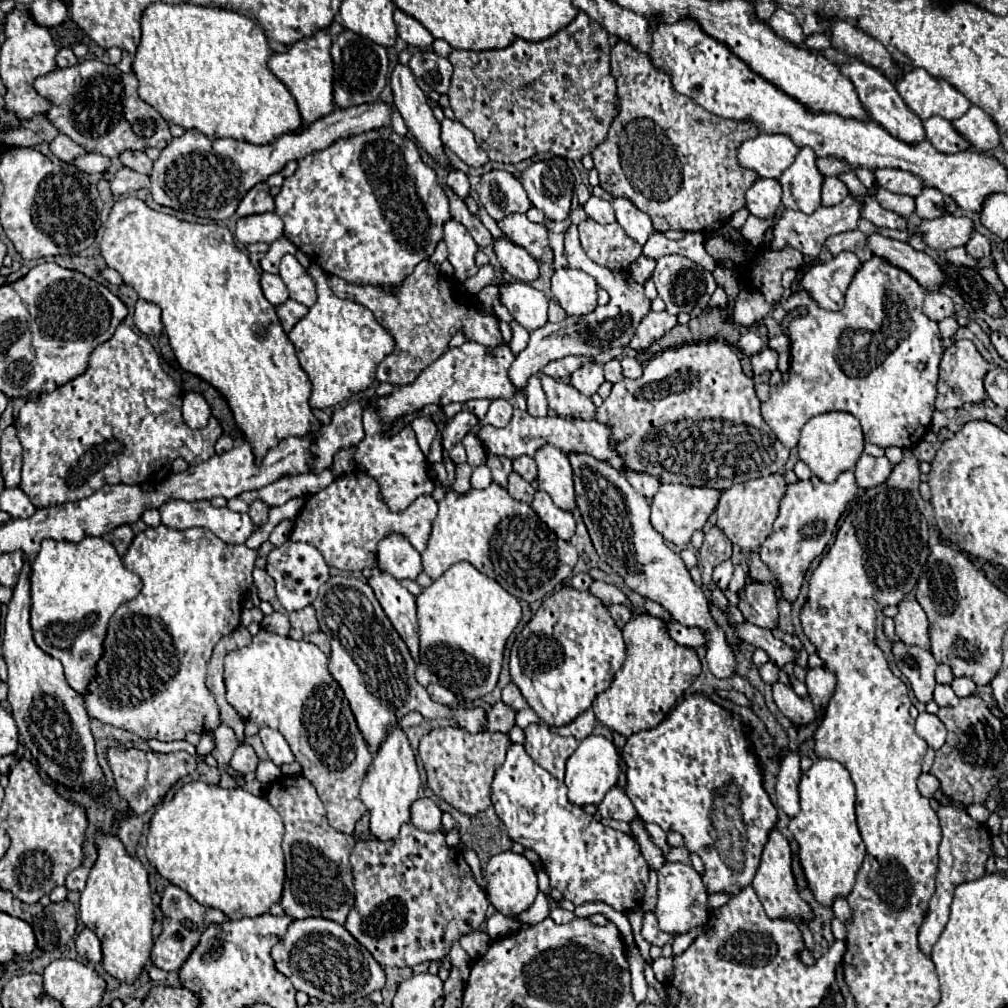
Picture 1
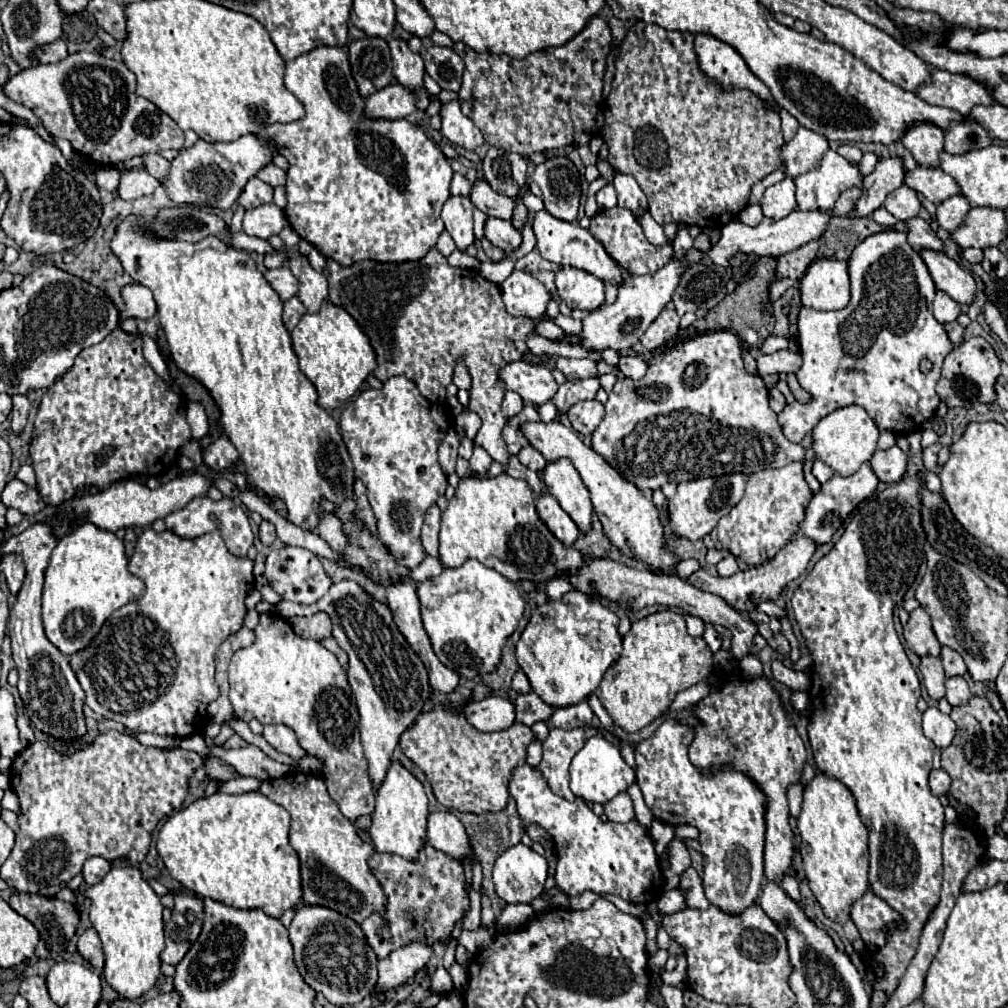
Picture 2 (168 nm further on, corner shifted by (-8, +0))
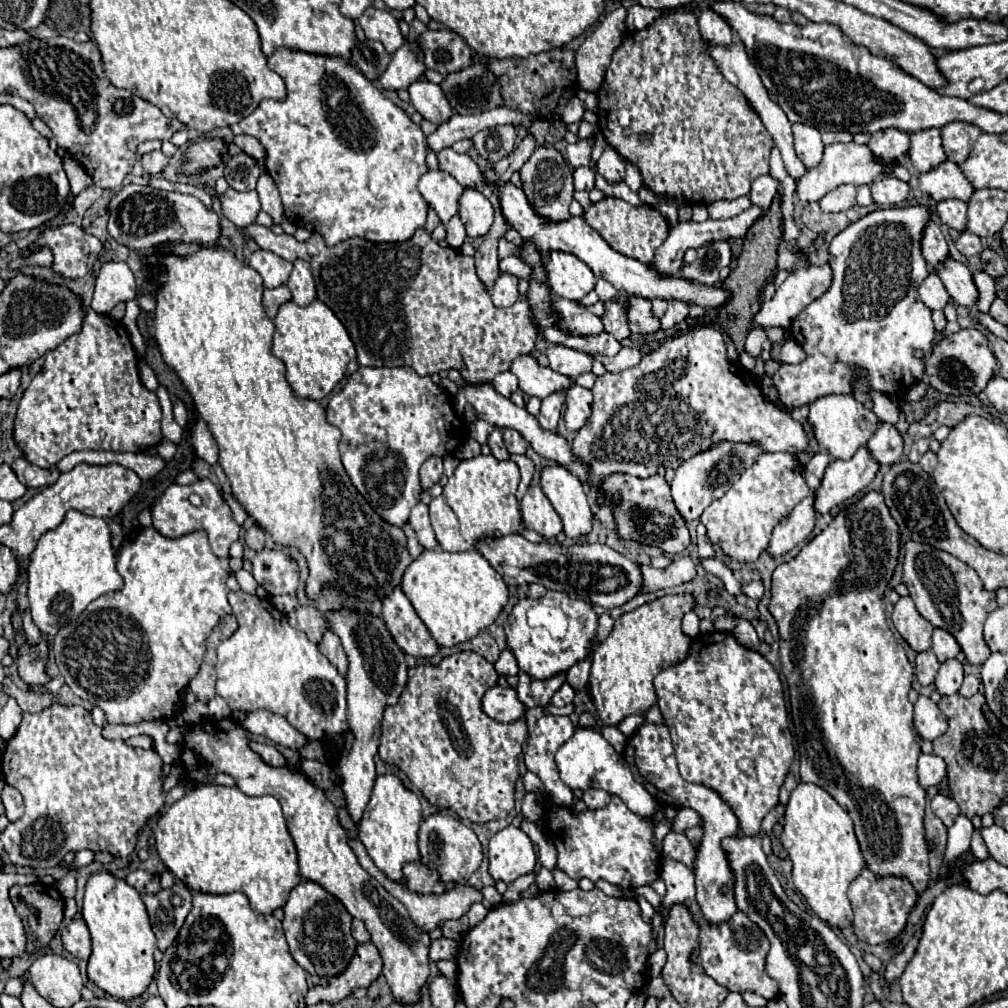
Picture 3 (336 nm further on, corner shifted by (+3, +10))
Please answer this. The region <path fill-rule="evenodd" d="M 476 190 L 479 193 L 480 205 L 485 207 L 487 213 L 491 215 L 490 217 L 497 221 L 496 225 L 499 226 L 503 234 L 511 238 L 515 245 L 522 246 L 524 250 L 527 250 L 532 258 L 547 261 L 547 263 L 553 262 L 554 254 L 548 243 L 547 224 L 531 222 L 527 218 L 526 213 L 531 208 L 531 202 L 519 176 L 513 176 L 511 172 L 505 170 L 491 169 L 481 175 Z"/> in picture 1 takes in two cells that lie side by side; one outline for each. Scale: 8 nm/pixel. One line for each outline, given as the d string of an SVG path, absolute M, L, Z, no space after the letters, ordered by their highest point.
M489 170L481 175L476 187L480 205L495 221L511 213L527 213L531 202L520 177L505 170Z
M511 213L496 222L501 232L522 246L532 258L552 263L554 254L548 243L547 224L531 222L526 213Z

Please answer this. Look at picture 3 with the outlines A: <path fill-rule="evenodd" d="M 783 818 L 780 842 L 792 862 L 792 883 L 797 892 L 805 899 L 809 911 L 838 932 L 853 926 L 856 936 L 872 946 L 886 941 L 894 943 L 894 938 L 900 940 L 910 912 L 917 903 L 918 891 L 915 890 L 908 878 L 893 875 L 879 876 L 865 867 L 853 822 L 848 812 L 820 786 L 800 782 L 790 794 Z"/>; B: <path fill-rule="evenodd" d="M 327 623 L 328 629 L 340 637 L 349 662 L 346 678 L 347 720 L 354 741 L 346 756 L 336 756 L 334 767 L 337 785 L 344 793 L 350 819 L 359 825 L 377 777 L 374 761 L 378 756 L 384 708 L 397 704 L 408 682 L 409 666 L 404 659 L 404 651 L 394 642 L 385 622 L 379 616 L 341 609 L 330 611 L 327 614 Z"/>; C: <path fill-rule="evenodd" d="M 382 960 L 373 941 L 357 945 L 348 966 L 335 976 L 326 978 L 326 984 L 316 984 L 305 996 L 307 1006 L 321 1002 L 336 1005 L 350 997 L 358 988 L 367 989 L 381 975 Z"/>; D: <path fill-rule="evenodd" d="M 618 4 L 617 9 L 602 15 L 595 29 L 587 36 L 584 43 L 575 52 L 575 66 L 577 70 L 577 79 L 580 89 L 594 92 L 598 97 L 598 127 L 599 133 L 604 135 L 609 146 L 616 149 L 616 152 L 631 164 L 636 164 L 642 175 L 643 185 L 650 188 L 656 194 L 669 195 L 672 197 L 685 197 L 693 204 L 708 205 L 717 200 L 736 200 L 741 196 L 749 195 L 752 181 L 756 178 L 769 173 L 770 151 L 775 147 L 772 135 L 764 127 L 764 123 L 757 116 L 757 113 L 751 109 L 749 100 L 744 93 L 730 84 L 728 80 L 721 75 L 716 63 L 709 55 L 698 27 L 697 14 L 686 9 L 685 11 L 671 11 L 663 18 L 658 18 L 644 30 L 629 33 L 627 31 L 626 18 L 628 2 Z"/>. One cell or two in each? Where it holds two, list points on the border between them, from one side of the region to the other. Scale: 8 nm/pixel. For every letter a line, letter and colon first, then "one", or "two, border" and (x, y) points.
A: two, border (864, 866), (849, 884), (846, 892), (851, 906), (853, 925)
B: one
C: one
D: two, border (628, 32), (613, 52), (610, 63), (604, 72), (603, 80), (595, 93)

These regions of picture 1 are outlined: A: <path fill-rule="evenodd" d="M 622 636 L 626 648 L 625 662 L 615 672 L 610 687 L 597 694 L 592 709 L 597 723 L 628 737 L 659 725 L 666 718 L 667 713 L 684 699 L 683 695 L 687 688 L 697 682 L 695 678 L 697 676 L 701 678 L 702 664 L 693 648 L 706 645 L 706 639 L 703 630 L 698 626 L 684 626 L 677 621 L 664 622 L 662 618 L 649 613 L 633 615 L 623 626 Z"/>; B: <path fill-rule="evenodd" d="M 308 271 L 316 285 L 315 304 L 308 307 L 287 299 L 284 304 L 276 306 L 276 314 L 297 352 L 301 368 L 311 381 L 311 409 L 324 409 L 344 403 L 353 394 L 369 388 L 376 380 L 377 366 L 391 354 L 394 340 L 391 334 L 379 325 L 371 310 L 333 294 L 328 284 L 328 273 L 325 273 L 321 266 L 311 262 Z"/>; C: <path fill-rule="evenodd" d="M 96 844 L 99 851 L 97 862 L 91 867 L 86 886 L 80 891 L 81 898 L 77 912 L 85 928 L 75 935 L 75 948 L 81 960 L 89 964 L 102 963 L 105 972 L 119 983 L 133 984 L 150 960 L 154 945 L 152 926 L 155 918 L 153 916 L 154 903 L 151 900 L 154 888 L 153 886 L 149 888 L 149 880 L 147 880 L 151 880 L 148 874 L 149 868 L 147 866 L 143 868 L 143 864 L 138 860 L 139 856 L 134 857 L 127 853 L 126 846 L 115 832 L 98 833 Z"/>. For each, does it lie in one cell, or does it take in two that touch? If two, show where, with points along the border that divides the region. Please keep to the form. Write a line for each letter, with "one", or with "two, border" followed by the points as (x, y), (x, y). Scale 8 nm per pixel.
A: two, border (666, 622), (666, 631), (677, 642), (692, 648)
B: two, border (309, 307), (306, 314), (288, 333)
C: two, border (85, 927), (88, 927), (100, 941), (102, 962)

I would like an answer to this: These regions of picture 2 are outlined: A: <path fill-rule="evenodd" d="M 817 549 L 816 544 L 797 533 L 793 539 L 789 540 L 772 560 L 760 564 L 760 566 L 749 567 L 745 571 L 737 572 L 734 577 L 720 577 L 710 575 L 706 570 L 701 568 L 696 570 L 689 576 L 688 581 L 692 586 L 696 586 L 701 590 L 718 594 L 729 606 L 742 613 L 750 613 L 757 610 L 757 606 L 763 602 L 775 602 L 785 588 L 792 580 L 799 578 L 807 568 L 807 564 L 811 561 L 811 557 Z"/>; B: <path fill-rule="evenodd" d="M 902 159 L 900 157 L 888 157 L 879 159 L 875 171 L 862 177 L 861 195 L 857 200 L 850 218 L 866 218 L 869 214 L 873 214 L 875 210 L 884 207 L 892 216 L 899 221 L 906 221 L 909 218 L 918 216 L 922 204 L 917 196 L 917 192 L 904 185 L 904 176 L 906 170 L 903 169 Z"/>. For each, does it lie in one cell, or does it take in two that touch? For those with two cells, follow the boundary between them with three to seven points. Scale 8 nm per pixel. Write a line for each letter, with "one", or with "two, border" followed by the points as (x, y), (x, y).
A: one
B: two, border (903, 185), (901, 184), (896, 187), (884, 199), (883, 206)

